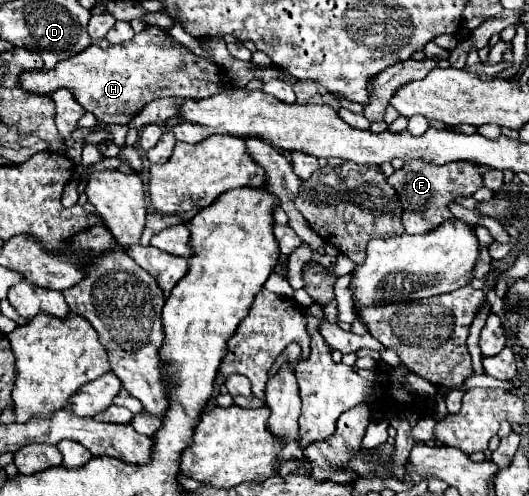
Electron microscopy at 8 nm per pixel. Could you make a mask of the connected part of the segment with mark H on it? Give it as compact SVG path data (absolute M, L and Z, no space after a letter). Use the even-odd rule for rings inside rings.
M146 27L132 41L120 43L116 47L100 49L90 45L84 53L60 61L54 69L26 71L20 77L22 89L52 95L56 89L72 89L76 101L90 113L96 115L100 123L120 123L126 125L138 111L142 111L150 101L158 97L212 97L226 89L226 79L222 77L218 65L200 55L194 55L188 47L176 43L164 29Z

